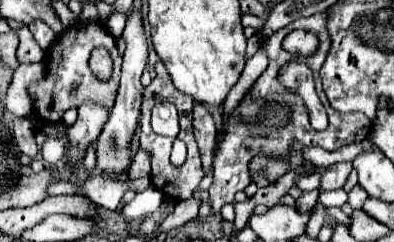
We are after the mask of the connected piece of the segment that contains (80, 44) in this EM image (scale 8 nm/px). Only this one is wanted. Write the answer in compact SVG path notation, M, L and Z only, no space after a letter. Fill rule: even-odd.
M76 23L74 27L70 27L60 39L56 39L56 43L52 45L50 53L48 53L48 75L44 81L40 83L32 83L30 85L30 95L34 97L34 109L36 113L46 119L46 121L62 121L62 115L66 109L70 107L78 107L84 99L94 99L100 101L106 107L114 105L114 97L116 97L116 89L118 89L118 81L120 81L120 65L122 65L122 57L116 51L116 41L110 35L110 31L106 27L102 27L100 23ZM104 47L106 51L110 51L110 57L114 61L114 69L112 69L112 77L108 81L100 81L92 71L90 71L90 55L94 49Z

